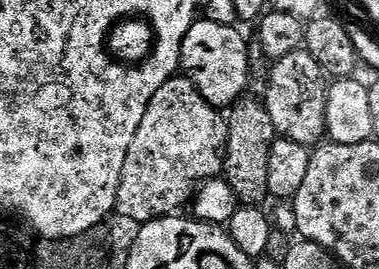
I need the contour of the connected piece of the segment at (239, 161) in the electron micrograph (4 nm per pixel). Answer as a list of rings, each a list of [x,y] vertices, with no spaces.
[[[250,97],[242,98],[232,104],[227,115],[229,136],[225,142],[225,170],[223,177],[231,185],[238,204],[246,207],[261,207],[264,199],[270,198],[267,185],[267,169],[271,161],[271,149],[279,136],[264,102],[257,103]]]

